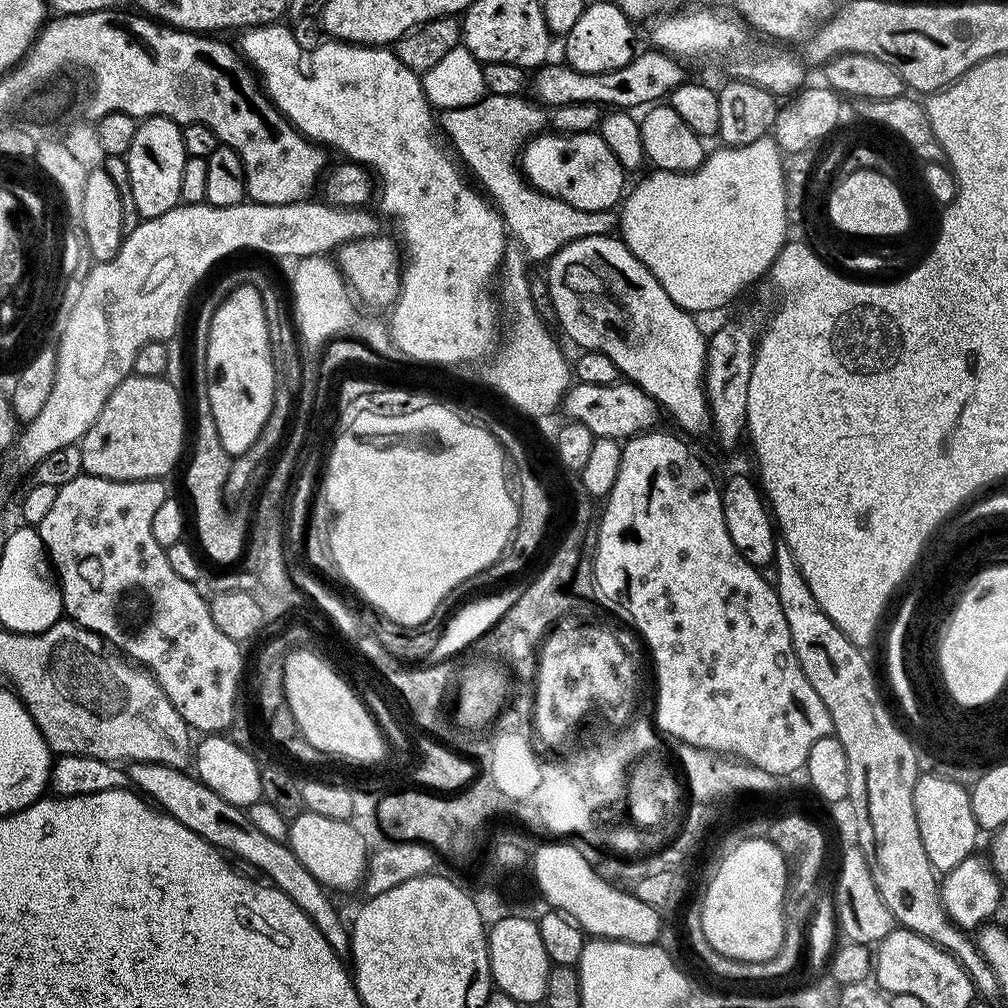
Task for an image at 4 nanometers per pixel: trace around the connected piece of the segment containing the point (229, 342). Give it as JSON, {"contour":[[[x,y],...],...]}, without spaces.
{"contour":[[[244,284],[234,289],[214,310],[210,322],[209,340],[206,346],[205,370],[208,386],[208,401],[214,418],[214,426],[218,426],[218,438],[222,446],[228,451],[229,457],[242,454],[250,449],[262,428],[266,426],[270,418],[275,400],[275,388],[278,381],[278,373],[272,365],[272,346],[270,342],[270,330],[267,329],[266,310],[263,299],[258,290],[249,284]]]}

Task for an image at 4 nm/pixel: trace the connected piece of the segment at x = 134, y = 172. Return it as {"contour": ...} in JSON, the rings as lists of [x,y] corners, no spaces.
{"contour":[[[149,116],[136,126],[127,154],[130,190],[140,220],[153,220],[181,203],[182,166],[188,157],[182,146],[181,125],[165,116]]]}

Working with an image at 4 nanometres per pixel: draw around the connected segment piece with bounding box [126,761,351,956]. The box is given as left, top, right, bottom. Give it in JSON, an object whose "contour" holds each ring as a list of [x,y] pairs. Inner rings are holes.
{"contour":[[[131,761],[126,769],[131,783],[145,797],[152,799],[165,815],[174,817],[180,825],[198,833],[204,841],[219,848],[223,853],[229,854],[230,852],[237,859],[250,860],[262,870],[263,875],[273,884],[273,887],[290,897],[307,914],[337,955],[344,956],[349,953],[351,933],[345,923],[343,926],[338,910],[329,898],[331,895],[302,866],[287,843],[260,833],[243,809],[226,802],[221,795],[215,794],[214,790],[210,790],[197,777],[183,769],[168,767],[162,763],[140,761]]]}

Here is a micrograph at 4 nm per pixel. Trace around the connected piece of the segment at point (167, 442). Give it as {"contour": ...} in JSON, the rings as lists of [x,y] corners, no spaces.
{"contour":[[[164,376],[126,377],[106,398],[106,406],[78,442],[79,448],[81,469],[89,476],[111,480],[168,478],[180,460],[180,451],[186,448],[179,390]]]}

